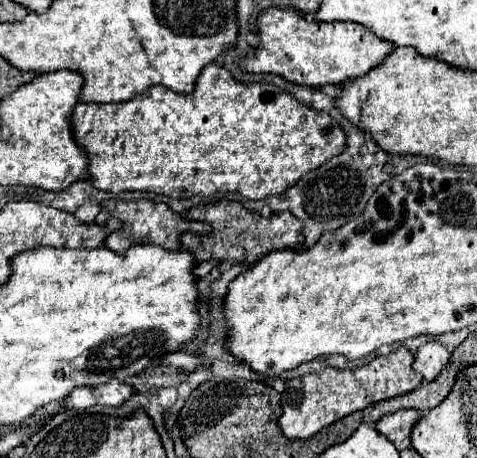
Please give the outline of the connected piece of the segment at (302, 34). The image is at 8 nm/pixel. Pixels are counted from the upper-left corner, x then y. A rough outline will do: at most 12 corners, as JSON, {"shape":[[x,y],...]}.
{"shape":[[294,7],[258,17],[240,65],[292,83],[348,83],[396,45]]}

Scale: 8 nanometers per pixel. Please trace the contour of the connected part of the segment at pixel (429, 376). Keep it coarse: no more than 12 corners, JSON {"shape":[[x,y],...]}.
{"shape":[[440,341],[424,343],[414,369],[432,381],[450,359]]}

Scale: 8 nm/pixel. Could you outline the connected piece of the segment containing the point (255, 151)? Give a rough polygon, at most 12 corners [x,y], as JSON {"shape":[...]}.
{"shape":[[216,63],[78,103],[94,187],[278,195],[344,129]]}

